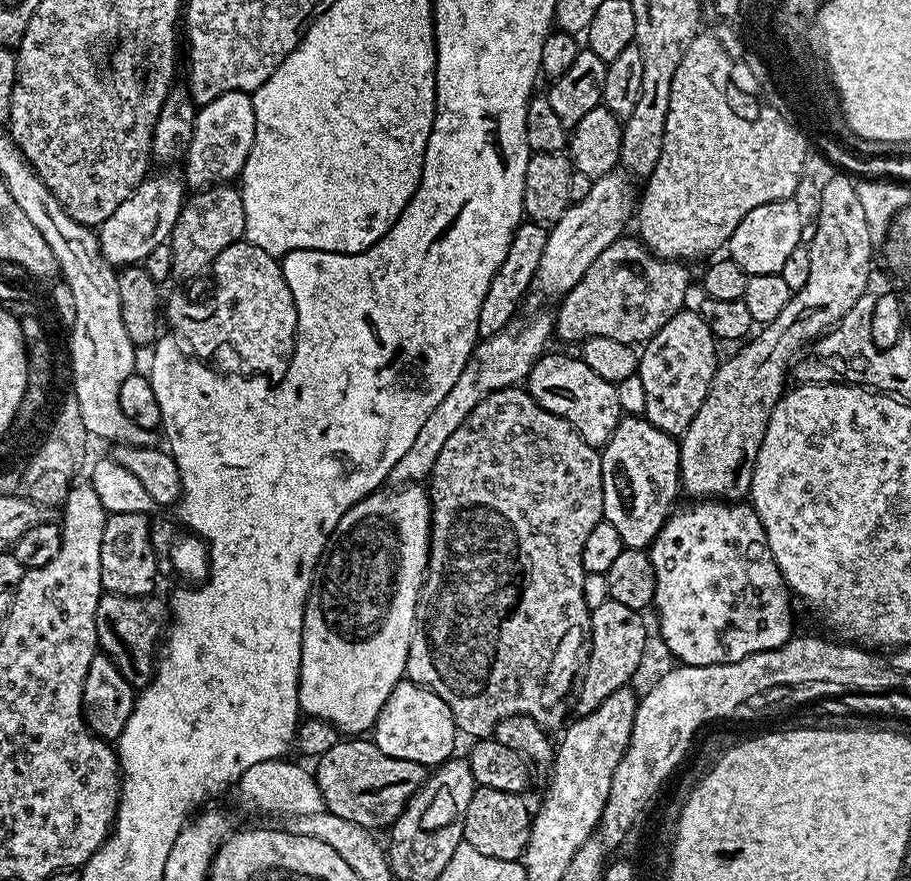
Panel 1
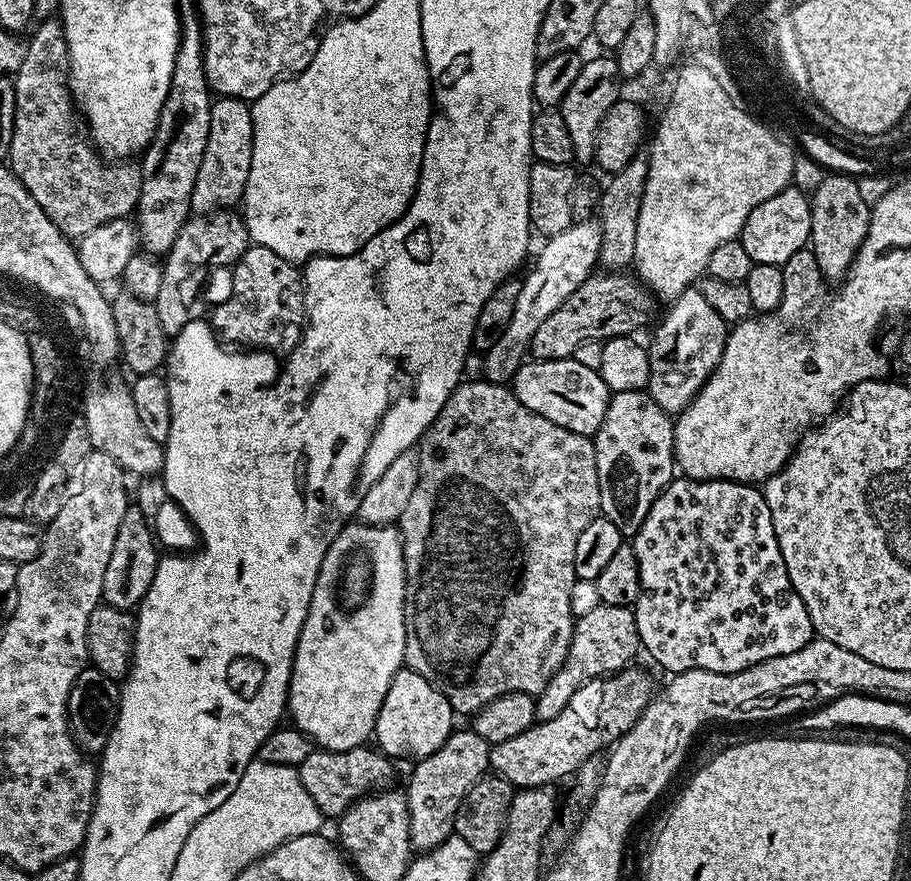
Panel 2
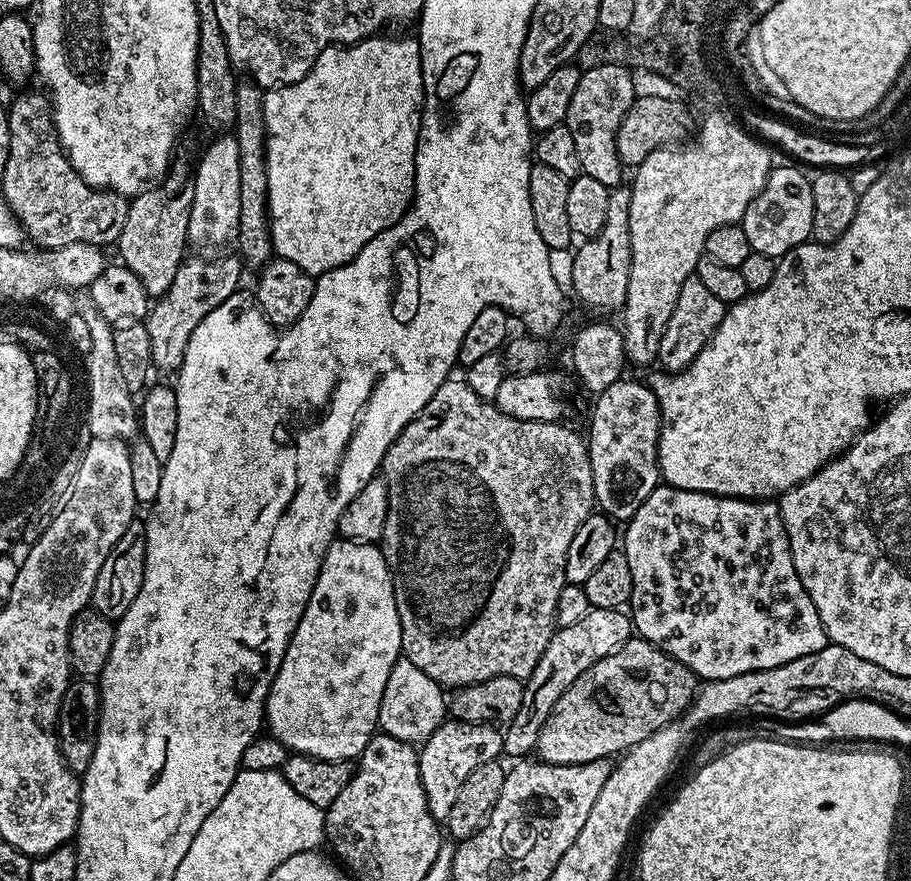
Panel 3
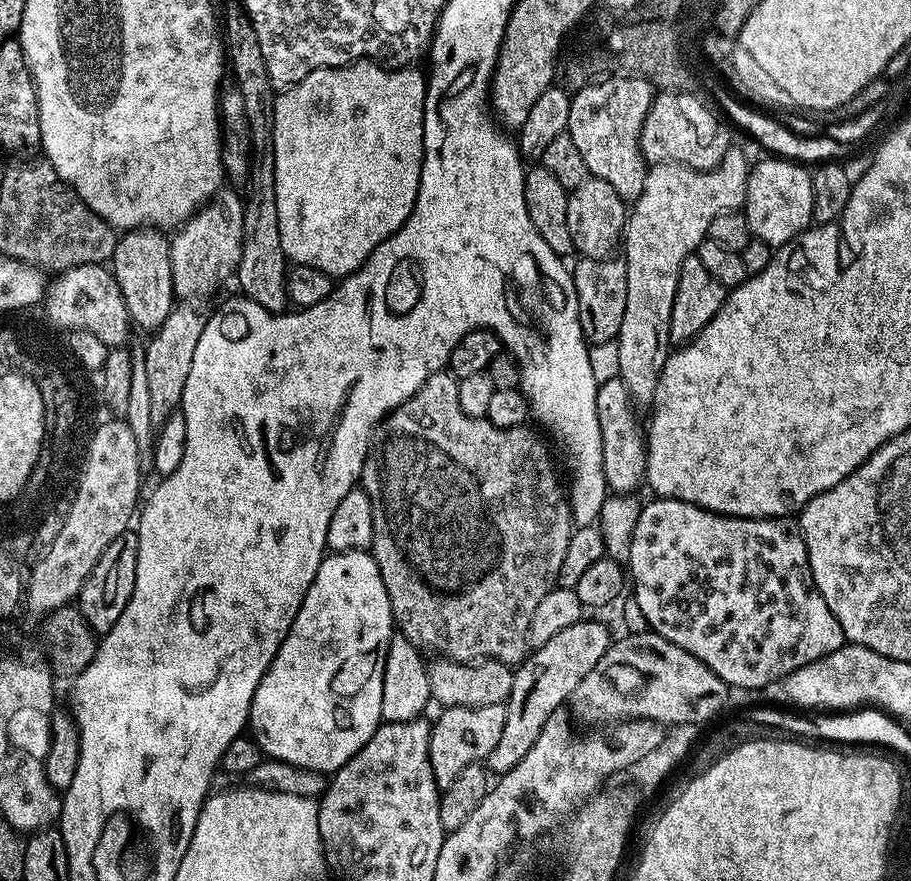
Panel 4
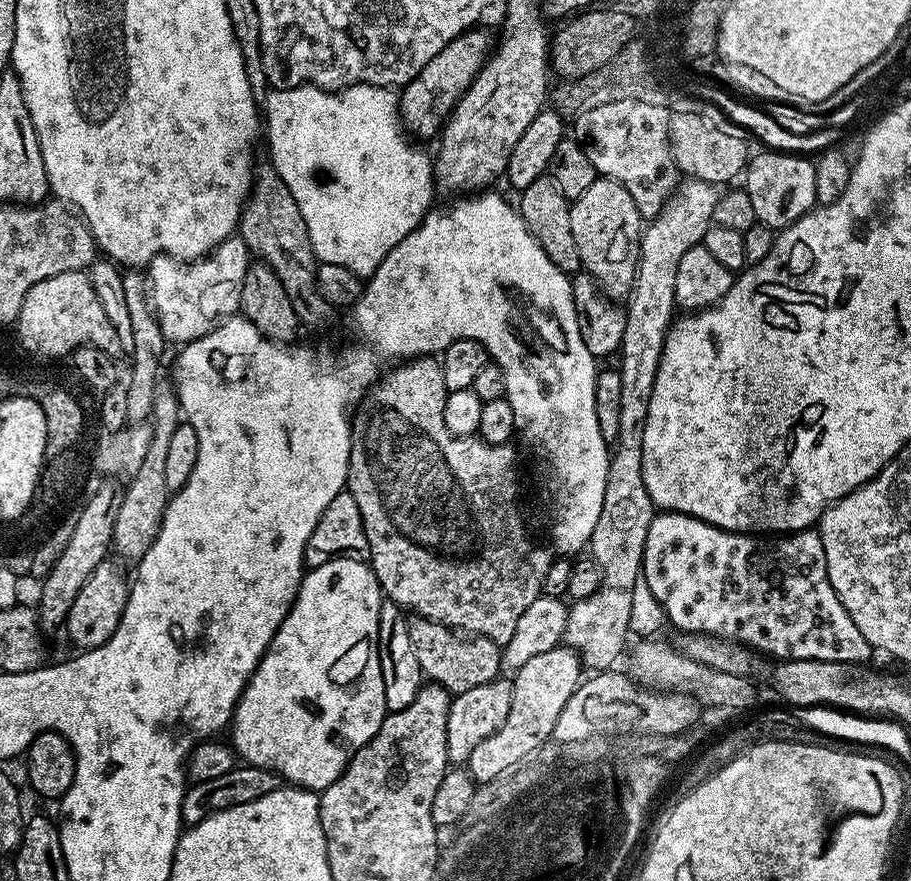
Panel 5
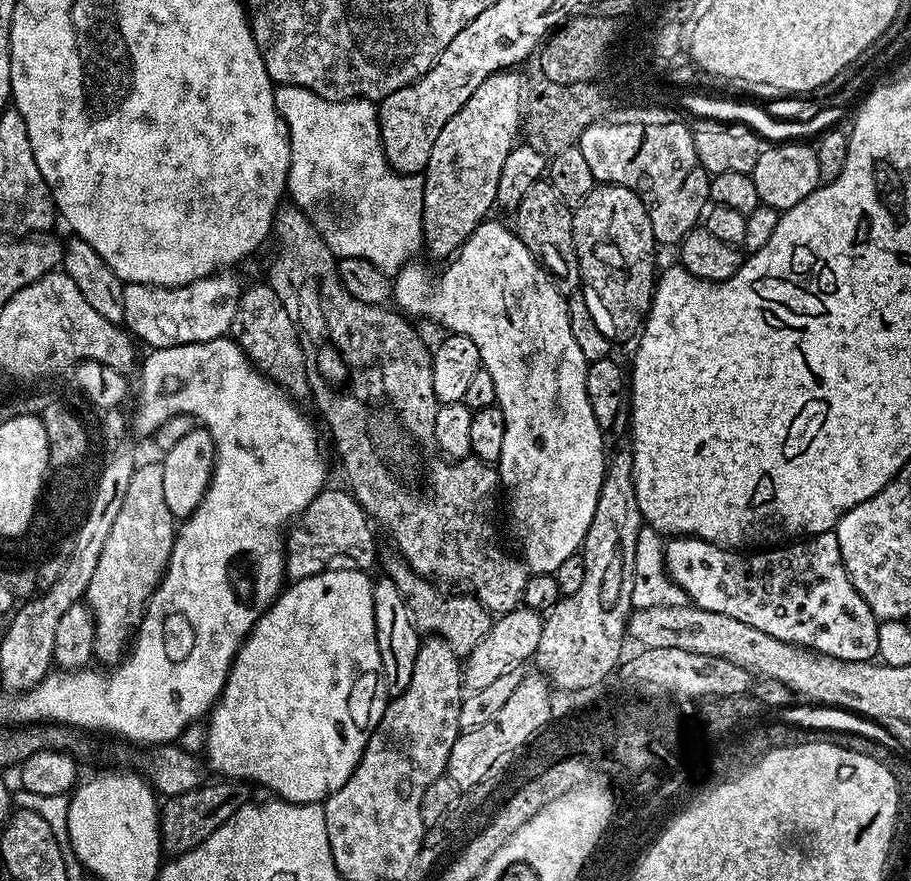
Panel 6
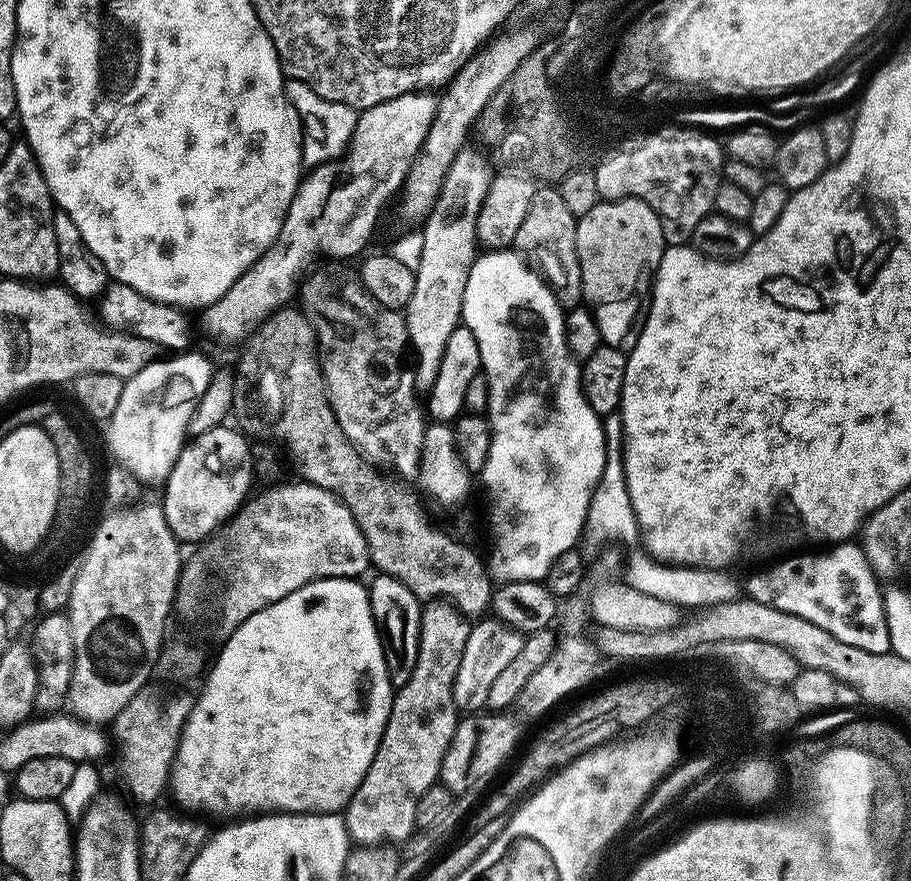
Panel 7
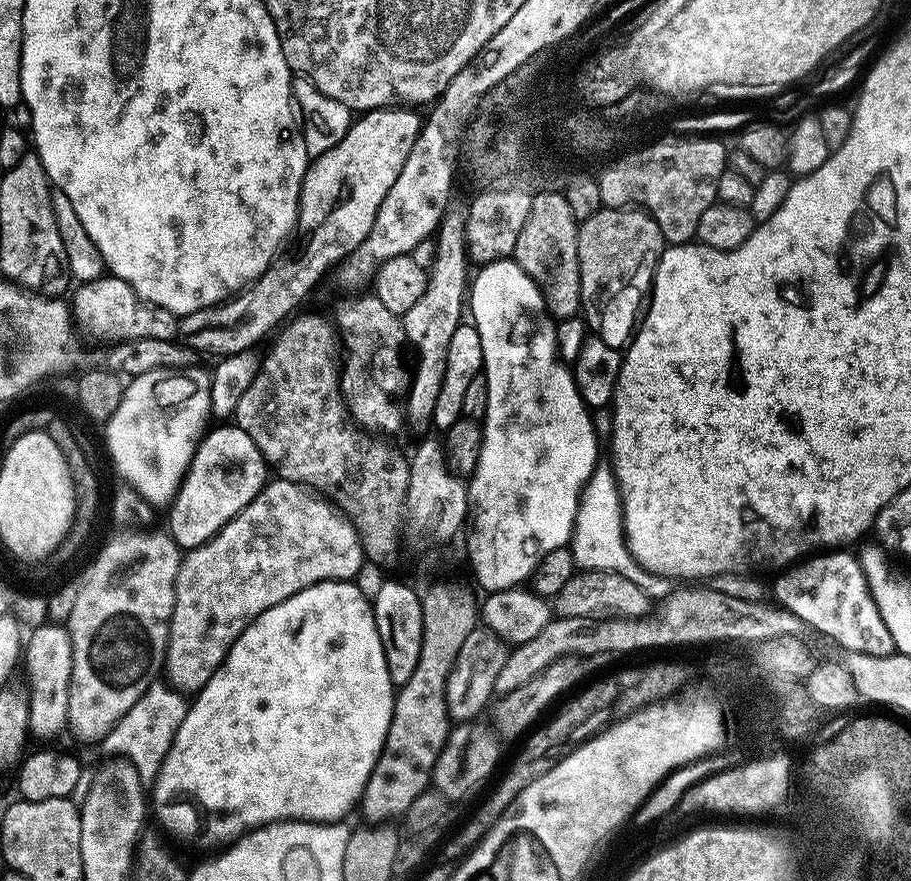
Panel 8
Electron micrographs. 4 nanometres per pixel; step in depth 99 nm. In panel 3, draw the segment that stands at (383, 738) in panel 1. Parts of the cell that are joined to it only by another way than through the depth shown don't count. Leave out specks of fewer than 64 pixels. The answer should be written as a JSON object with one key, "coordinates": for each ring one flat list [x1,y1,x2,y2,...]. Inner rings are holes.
{"coordinates":[[397,660,386,678,386,690,382,690,378,728,383,735,393,736,413,746,428,740,434,730,446,719,446,692,430,674,422,674,414,662]]}

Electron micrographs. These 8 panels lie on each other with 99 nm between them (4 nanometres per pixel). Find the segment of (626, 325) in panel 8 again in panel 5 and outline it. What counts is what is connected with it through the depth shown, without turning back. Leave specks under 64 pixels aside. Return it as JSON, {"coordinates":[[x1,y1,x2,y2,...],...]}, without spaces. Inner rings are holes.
{"coordinates":[[607,178,596,179,582,198,571,201,570,230,578,245,583,271,600,283,606,296,617,302,623,301,631,292,636,277,642,231,642,217,638,206,634,206,634,198,630,198,630,190]]}

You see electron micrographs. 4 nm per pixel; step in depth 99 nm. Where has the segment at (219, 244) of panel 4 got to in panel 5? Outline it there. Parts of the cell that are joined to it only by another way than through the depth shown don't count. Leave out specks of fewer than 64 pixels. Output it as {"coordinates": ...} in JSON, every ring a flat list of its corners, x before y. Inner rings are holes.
{"coordinates":[[238,234,227,236,212,252,198,260,155,256,146,266,146,279,150,285,152,310,158,318,158,326,162,326,165,341,169,345,183,346,210,334,229,316,237,315,249,263,248,247]]}

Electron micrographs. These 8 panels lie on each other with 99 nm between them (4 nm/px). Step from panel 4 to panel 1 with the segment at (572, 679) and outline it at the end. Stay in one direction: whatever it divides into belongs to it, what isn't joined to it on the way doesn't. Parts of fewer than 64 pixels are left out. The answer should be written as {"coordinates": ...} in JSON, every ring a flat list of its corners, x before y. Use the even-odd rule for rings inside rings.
{"coordinates":[[607,600,602,602,602,606,591,609,590,612,590,652,592,657,587,657,586,667,582,672,582,679,578,684,576,696,577,713,593,712,602,701,610,694,614,694,619,688,625,687,629,683,628,679,640,668,640,663,644,660,644,647,648,644,648,628,644,625,645,617,641,613,630,610,630,606,622,606,622,602]]}

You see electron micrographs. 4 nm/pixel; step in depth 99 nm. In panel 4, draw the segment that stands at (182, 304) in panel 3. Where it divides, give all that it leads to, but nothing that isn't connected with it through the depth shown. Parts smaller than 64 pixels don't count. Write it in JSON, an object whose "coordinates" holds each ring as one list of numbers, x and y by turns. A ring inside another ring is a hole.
{"coordinates":[[176,306,172,313,162,322,156,332,151,333,147,341,145,358,147,385,150,386,150,422,154,426,162,425,171,412,183,405,186,378,190,378,190,365,194,363,194,349,198,346,198,338,202,338,205,317,200,316,196,306]]}

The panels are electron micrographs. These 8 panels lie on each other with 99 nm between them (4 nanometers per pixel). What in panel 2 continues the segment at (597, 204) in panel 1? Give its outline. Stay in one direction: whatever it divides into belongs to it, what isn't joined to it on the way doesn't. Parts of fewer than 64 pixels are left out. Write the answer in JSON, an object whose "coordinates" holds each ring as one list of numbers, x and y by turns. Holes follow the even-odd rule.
{"coordinates":[[574,222,566,230,562,230,562,234,549,236,543,243,544,249,541,250,536,265,529,270,528,277,520,280,518,302,514,305,510,326,506,326,502,338,498,338,498,342,494,342,494,346,490,346,490,350,483,353,484,372,482,376,492,384,507,385,511,382,516,371,526,362,525,357,529,355,532,339,538,326,542,326,542,322,546,322,546,318,550,318,550,314,554,314,554,310,558,310,558,306,562,306,562,302,566,302,566,298,570,298,570,294,574,294,574,290,578,290,578,286,582,286,582,282,586,282,586,278,593,275,600,259,600,225,596,222]]}

